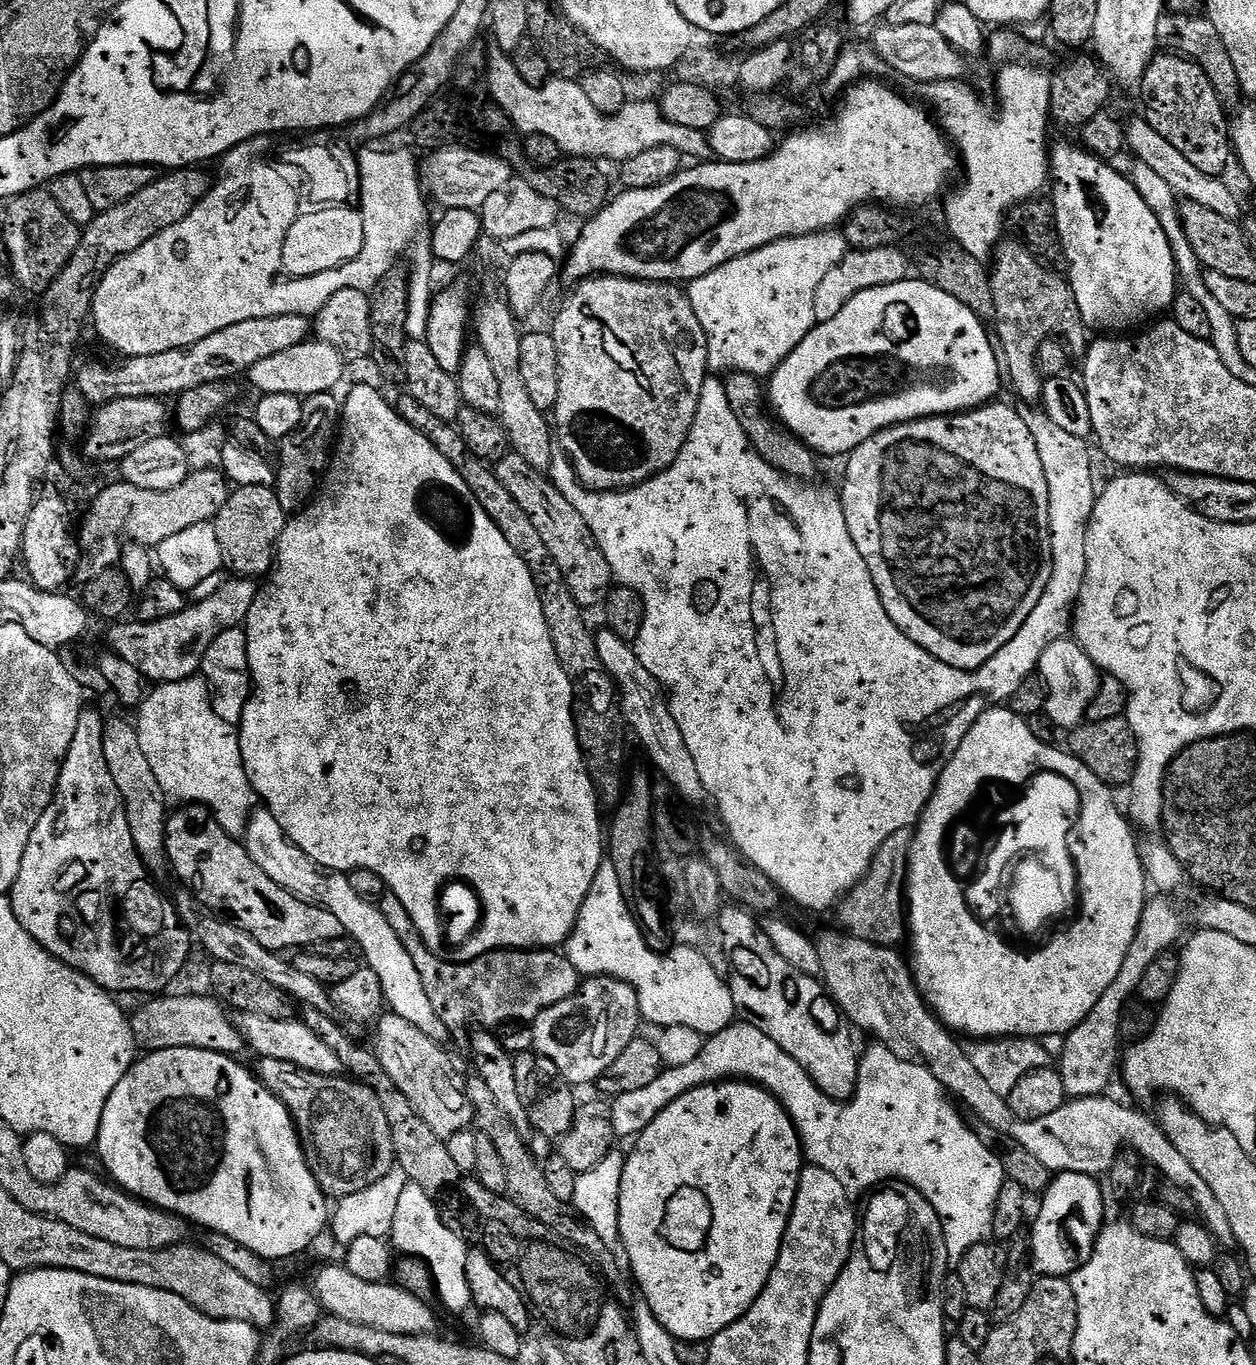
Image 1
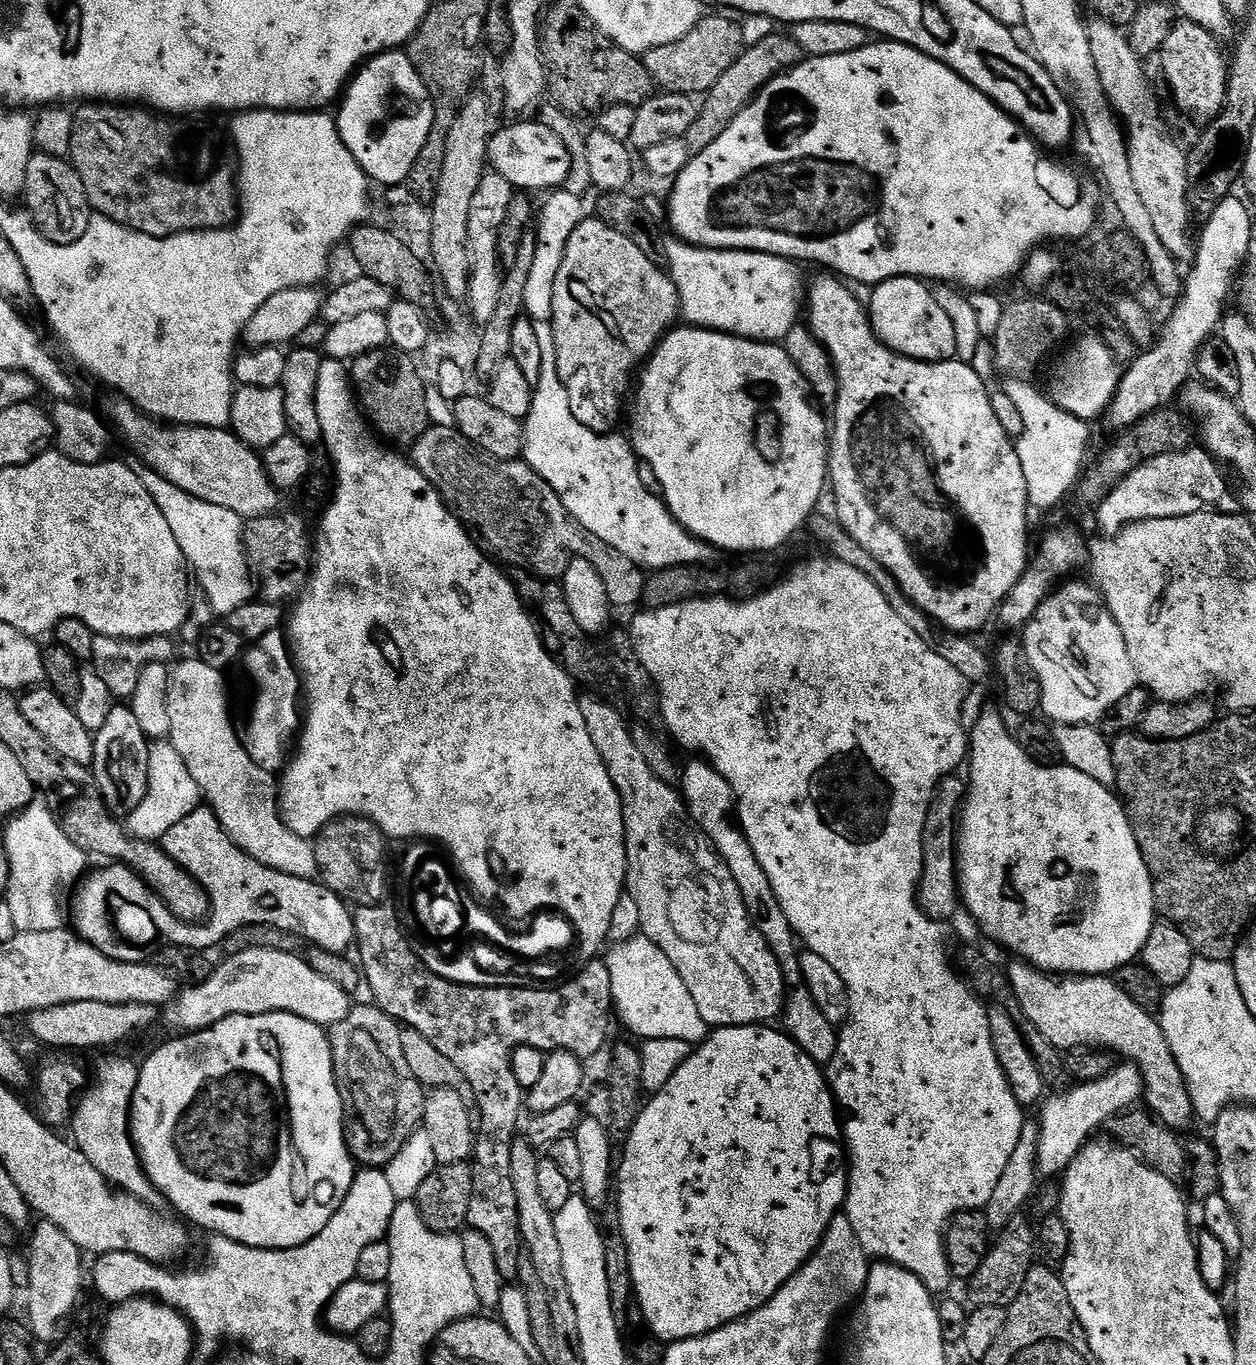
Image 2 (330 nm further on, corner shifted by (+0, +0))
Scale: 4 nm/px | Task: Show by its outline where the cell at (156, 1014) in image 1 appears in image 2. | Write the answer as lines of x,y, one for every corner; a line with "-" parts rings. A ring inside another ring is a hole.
70,1002
27,1017
28,1032
48,1048
112,1048
135,1032
144,1032
162,1020
162,1012
154,1004
107,1004
106,1002

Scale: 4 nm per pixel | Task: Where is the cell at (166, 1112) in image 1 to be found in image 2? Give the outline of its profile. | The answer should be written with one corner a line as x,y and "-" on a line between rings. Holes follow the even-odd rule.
271,1012
257,1016
231,1016
212,1028
172,1039
176,1040
162,1045
145,1064
139,1065
140,1077
132,1099
132,1145
140,1155
140,1165
149,1182
160,1191
167,1203
169,1200
185,1216
185,1221
193,1220
198,1227
216,1232
212,1234
217,1237
244,1244
248,1248
297,1248
320,1235
342,1206
358,1171
344,1137
342,1098
336,1085
328,1032
321,1025
289,1012

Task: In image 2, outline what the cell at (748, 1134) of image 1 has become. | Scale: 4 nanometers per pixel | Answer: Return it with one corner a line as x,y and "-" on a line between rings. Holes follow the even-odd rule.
751,1024
750,1026
738,1026
737,1028
718,1028
715,1029
693,1051
692,1056
686,1062
682,1062
682,1066
678,1066
678,1074
674,1074
674,1078
670,1078
670,1082
666,1082
666,1086
662,1086
660,1092
655,1093
651,1097
652,1100
643,1105
640,1109
639,1118
632,1124
632,1131
627,1133
624,1144
624,1157
618,1160
618,1192
620,1188
620,1208
618,1207
618,1215
620,1218
620,1232
624,1236
624,1241
628,1247
630,1254
630,1270
632,1271
632,1287
634,1289
634,1300
640,1304
640,1312
644,1315
647,1331
653,1336
664,1342
675,1342
678,1340
689,1340
695,1336
704,1336
708,1332
713,1332
719,1328
725,1328
727,1324
732,1324
736,1320
742,1320
750,1315
754,1310
758,1310
770,1298
774,1298
776,1291
784,1285
792,1275
800,1269
806,1261
808,1261
816,1247
822,1242
822,1238
826,1234
832,1219
841,1215
842,1209
845,1207
848,1199
848,1173
846,1171
846,1148
842,1143
842,1120
838,1115
838,1105
832,1095
832,1089
826,1079
825,1073
822,1071
821,1065
815,1064
801,1048
799,1048
791,1036
783,1031
775,1032
772,1026
761,1026

